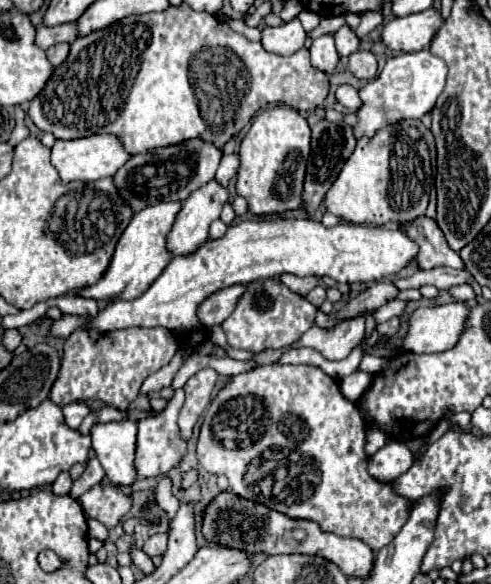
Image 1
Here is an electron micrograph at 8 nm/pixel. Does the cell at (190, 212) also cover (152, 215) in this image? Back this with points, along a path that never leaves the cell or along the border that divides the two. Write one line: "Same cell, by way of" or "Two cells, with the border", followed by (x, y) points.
Two cells, with the border (174, 256), (167, 246), (167, 238), (177, 219), (177, 214), (181, 210), (182, 203)

